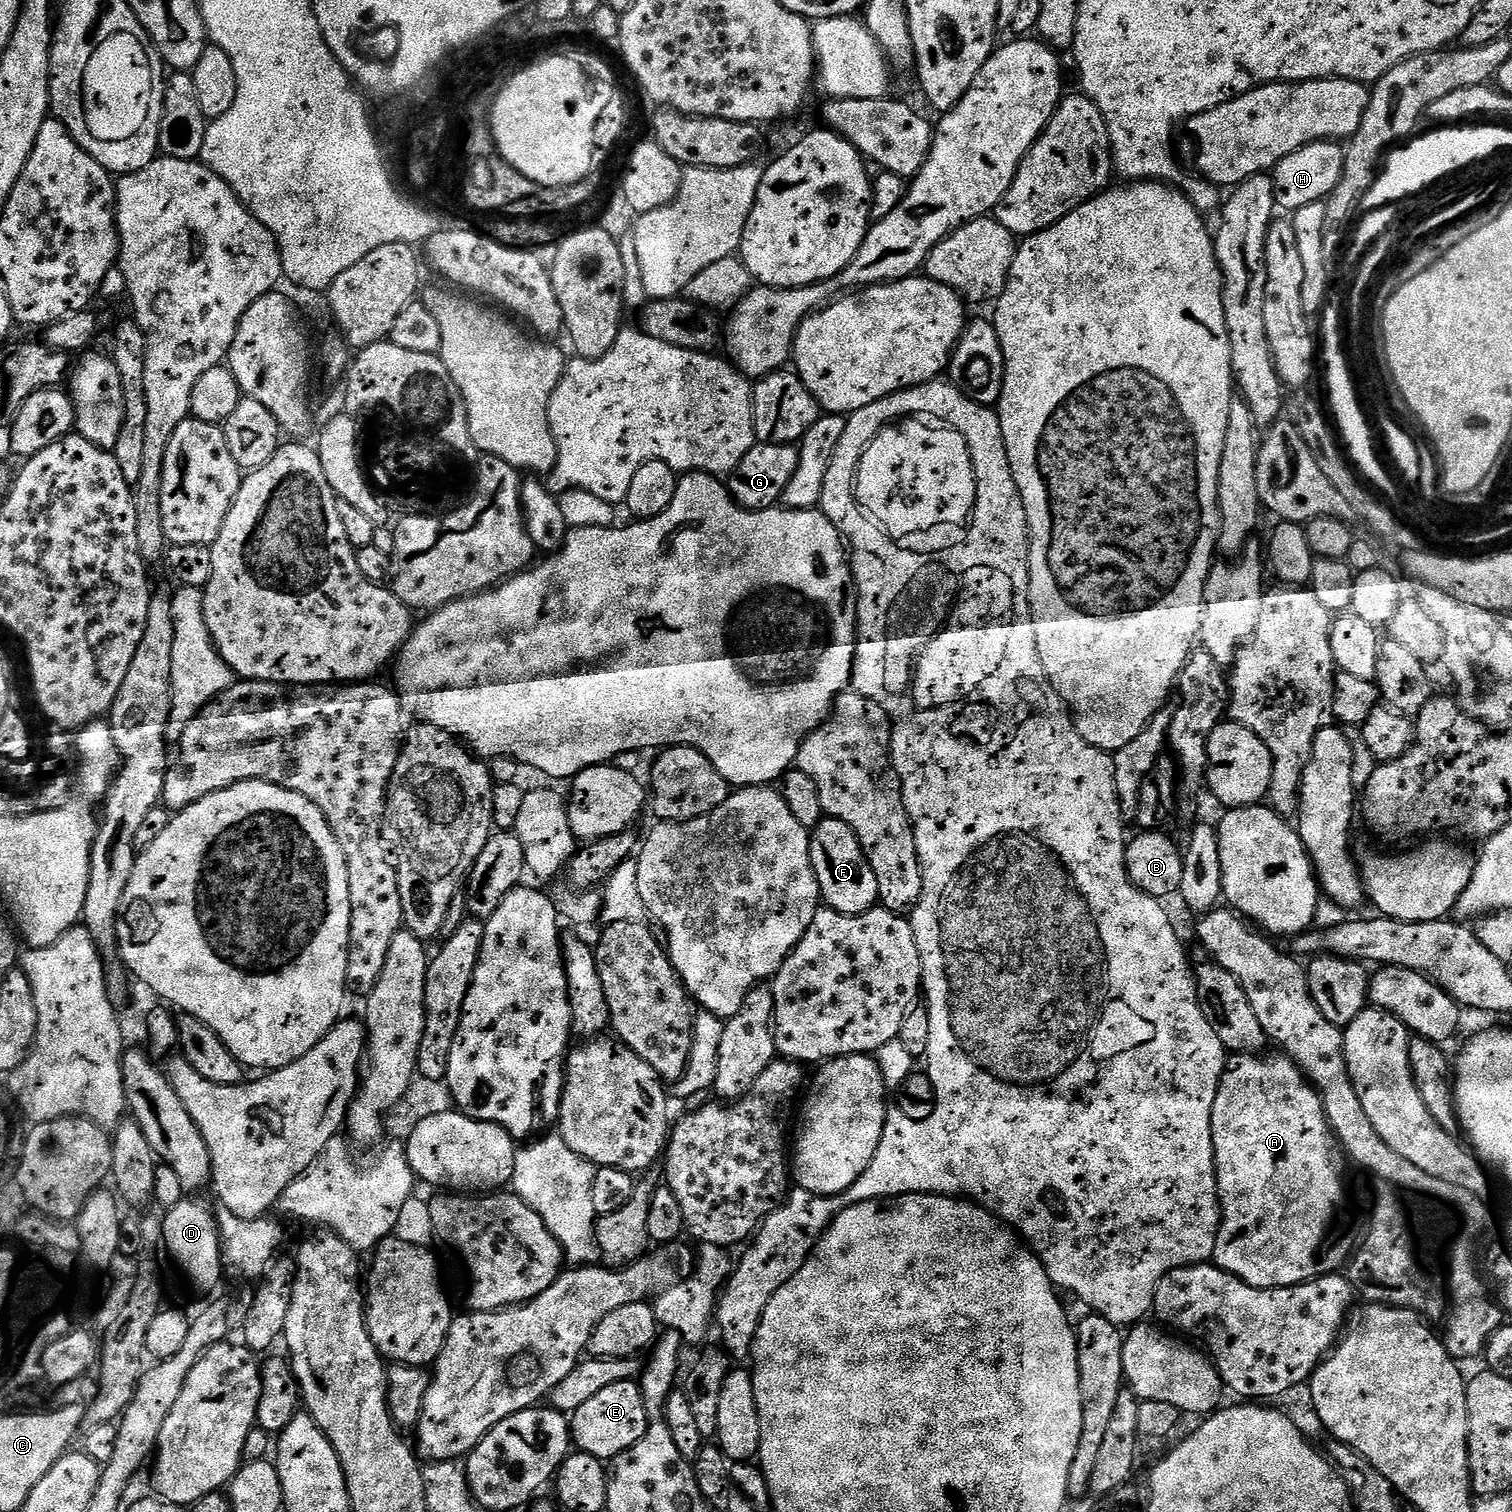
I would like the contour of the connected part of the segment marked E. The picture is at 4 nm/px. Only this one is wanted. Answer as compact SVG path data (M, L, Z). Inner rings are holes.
M636 1380L614 1382L614 1386L606 1386L589 1398L578 1410L571 1413L570 1427L573 1445L579 1451L590 1454L594 1458L605 1462L615 1461L630 1446L642 1442L642 1434L648 1429L648 1415L646 1402L640 1393L640 1386Z

